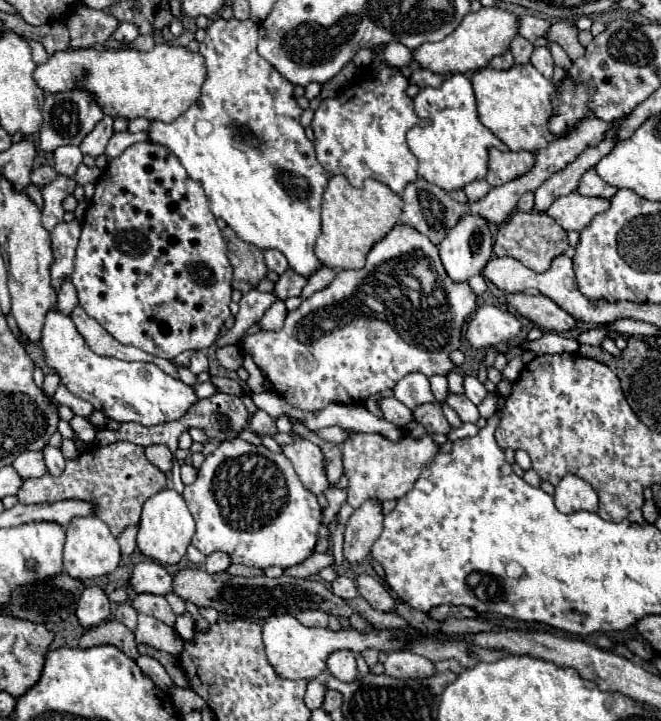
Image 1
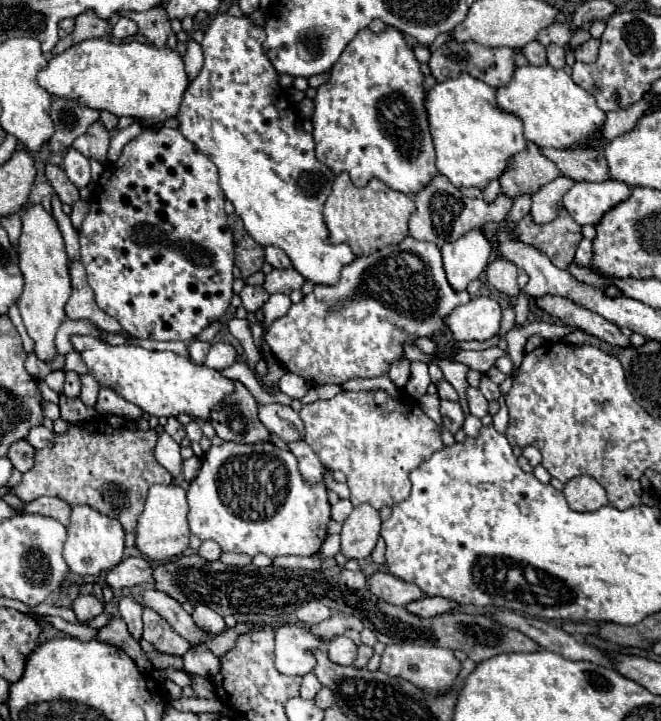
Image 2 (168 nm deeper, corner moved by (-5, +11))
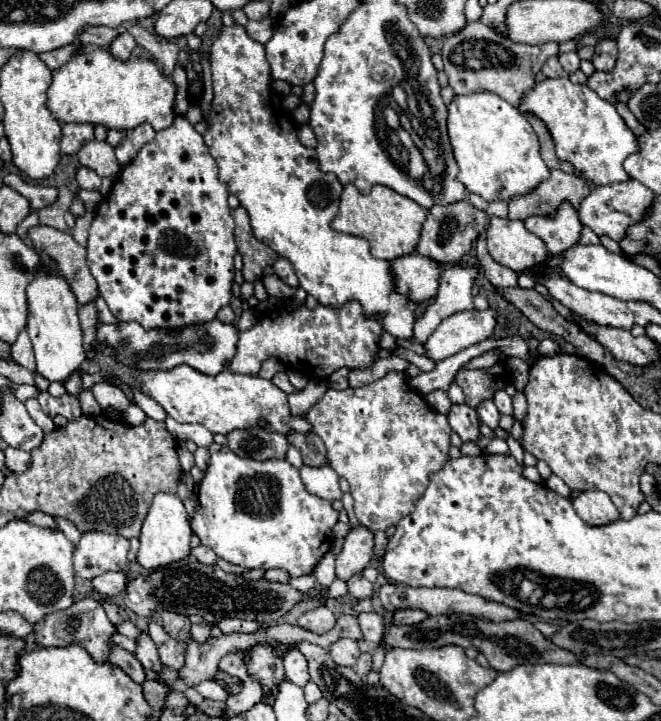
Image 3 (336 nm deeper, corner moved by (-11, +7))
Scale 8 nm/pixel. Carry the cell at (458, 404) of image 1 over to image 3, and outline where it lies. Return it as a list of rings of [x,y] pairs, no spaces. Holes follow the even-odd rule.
[[[484,400],[484,402],[478,406],[478,416],[480,416],[480,420],[482,420],[486,426],[490,426],[492,430],[498,426],[500,412],[496,410],[496,406],[494,406],[492,400]]]

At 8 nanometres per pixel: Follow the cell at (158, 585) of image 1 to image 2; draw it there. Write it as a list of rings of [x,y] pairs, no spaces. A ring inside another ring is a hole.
[[[126,558],[106,574],[106,584],[114,590],[136,584],[154,584],[152,568],[144,558]]]

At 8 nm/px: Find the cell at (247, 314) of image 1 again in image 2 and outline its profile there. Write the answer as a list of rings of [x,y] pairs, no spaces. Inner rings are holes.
[[[244,286],[244,290],[240,292],[240,298],[242,298],[242,306],[248,310],[248,312],[256,312],[256,308],[264,306],[268,302],[268,292],[262,288],[262,286]]]

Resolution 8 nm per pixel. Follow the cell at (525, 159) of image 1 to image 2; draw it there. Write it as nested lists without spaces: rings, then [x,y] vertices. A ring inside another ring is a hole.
[[[528,142],[528,148],[516,154],[506,172],[500,176],[500,186],[502,194],[514,200],[522,194],[534,194],[538,188],[546,186],[558,176],[562,176],[558,166],[544,158],[534,142]]]

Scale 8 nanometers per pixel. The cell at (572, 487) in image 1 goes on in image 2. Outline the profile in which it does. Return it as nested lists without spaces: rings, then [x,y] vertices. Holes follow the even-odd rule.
[[[590,476],[572,478],[564,488],[564,496],[568,506],[576,512],[594,512],[608,504],[606,490]]]

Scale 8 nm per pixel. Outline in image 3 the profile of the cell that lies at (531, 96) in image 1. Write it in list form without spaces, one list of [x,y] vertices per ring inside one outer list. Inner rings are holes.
[[[546,78],[524,92],[518,110],[522,114],[534,114],[546,124],[556,144],[556,156],[560,160],[572,162],[586,180],[594,184],[628,180],[622,162],[636,152],[636,136],[624,124],[624,120],[616,112],[616,106],[602,100],[586,84],[574,84],[570,82],[570,78]]]

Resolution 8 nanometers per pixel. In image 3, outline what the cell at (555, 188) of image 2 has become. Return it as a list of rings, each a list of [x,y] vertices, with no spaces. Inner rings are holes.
[[[562,202],[554,216],[528,216],[524,220],[526,228],[546,242],[550,254],[562,254],[574,246],[580,238],[582,222],[576,216],[576,210],[570,202]]]

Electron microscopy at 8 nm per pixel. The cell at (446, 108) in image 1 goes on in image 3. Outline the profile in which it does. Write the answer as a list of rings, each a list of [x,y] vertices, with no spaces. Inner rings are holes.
[[[472,92],[466,96],[456,96],[448,104],[448,136],[454,150],[454,158],[460,168],[458,180],[466,186],[468,192],[482,196],[486,202],[510,200],[518,194],[526,194],[550,176],[548,166],[540,158],[540,144],[528,118],[498,94]]]

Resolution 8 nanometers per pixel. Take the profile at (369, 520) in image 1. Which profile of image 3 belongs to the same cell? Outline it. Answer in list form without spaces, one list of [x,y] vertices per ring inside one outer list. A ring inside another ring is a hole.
[[[354,526],[344,538],[344,546],[336,556],[336,576],[348,580],[362,572],[374,556],[374,534],[366,526]]]

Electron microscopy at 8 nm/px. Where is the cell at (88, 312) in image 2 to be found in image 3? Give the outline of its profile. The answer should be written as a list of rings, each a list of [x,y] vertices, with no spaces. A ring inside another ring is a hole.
[[[48,226],[30,228],[28,238],[36,250],[42,250],[42,254],[50,258],[50,262],[56,266],[56,272],[68,280],[80,306],[98,298],[96,280],[86,266],[84,246],[80,246],[72,236]]]

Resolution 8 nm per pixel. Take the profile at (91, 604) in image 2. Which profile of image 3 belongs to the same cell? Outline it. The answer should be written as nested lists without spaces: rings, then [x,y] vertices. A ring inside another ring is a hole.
[[[82,598],[74,602],[66,610],[56,610],[48,614],[42,622],[36,624],[34,634],[36,642],[40,646],[70,646],[70,644],[80,644],[96,662],[104,662],[108,658],[108,648],[110,648],[110,636],[114,634],[114,624],[106,618],[106,612],[102,604],[94,598]]]

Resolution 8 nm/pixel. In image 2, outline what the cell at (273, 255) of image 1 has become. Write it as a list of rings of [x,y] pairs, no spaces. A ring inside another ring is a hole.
[[[268,246],[266,248],[266,262],[272,266],[272,268],[290,268],[290,258],[276,246]]]

